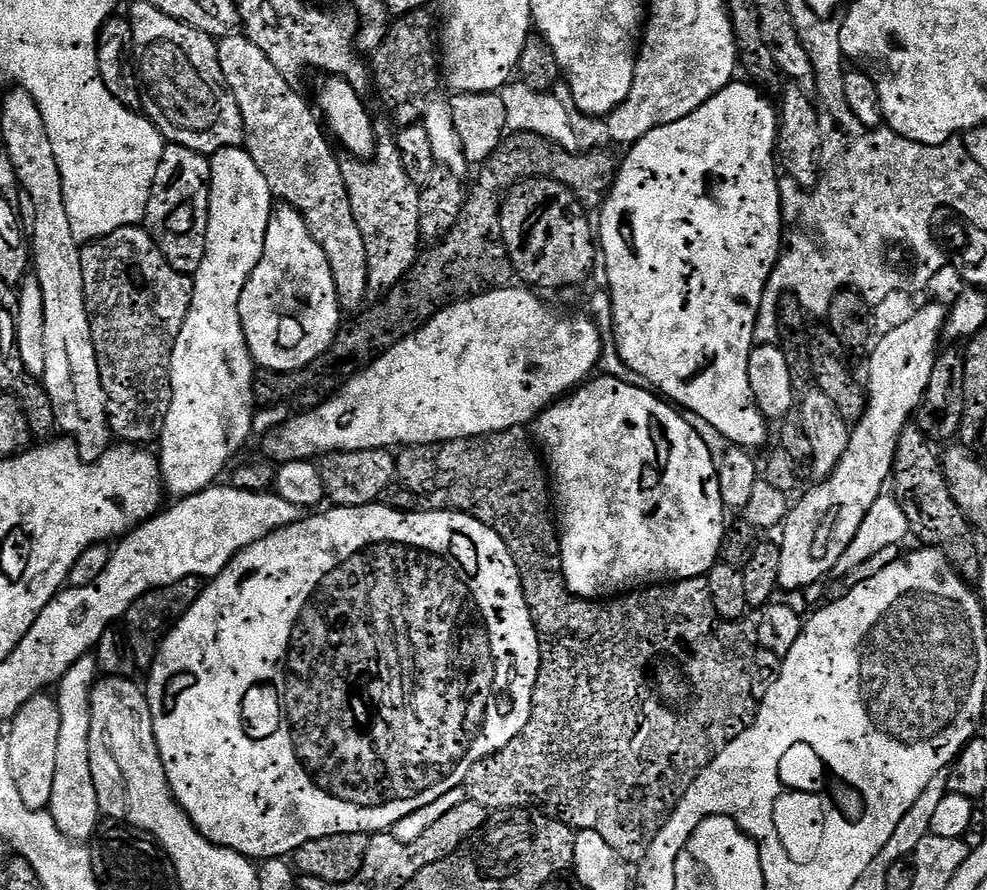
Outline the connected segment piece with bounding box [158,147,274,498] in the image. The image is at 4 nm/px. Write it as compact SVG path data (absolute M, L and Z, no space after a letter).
M243 147L223 148L211 153L210 159L212 184L206 226L206 258L202 258L202 266L198 266L194 273L190 310L174 342L170 358L172 401L158 441L160 478L165 489L171 495L173 492L173 497L176 498L193 496L203 488L213 487L219 481L216 479L219 478L220 471L233 463L232 455L247 442L248 435L252 432L252 419L256 416L256 408L258 409L254 387L257 369L248 349L246 334L242 330L238 302L250 274L254 274L254 266L258 266L262 258L266 226L270 226L274 197L270 186L266 186L266 178L262 178L262 170L254 166L254 158L250 158Z

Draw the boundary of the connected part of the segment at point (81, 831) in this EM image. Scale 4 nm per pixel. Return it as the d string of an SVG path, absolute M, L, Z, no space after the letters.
M89 654L74 662L54 688L60 725L58 755L54 761L54 790L50 794L47 811L52 813L60 833L73 842L91 841L102 824L98 794L94 790L94 774L90 774L90 698L98 679L98 660L94 657Z

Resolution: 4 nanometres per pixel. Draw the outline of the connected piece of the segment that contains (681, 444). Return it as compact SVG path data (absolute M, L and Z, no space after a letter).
M600 374L581 384L563 400L556 401L545 412L540 413L531 425L530 432L546 457L551 491L555 495L556 492L560 495L558 508L559 511L560 508L564 511L561 516L560 513L558 516L560 557L564 571L564 584L573 596L582 600L600 602L605 598L615 598L645 586L656 586L664 581L689 580L695 576L707 577L708 572L720 560L720 547L726 527L726 519L724 520L726 509L722 502L722 490L718 486L716 473L718 460L711 456L706 442L694 432L693 426L684 422L681 413L655 391L638 389L636 386L619 381L618 378Z

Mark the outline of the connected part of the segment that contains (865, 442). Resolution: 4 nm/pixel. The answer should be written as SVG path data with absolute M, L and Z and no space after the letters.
M929 302L910 322L875 341L872 354L866 360L869 384L864 416L855 421L851 429L846 454L842 454L836 469L817 483L820 484L817 488L810 489L797 504L795 501L789 507L788 517L782 525L784 537L778 540L782 554L778 582L783 591L808 588L827 572L831 573L838 558L846 554L846 546L854 542L854 534L858 534L858 526L862 526L862 518L866 518L870 506L874 506L879 496L885 495L884 483L889 483L900 436L924 400L926 386L930 386L930 370L934 370L948 314L945 305L943 308Z

